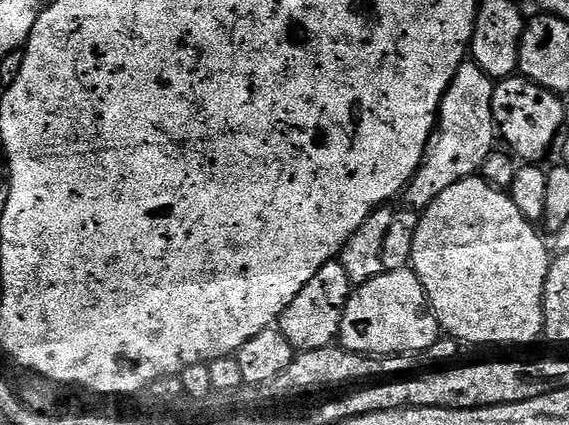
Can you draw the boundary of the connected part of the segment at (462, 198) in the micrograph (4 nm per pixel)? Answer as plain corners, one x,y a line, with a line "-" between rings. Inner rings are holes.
472,177
457,181
457,185
449,185
441,197
437,197
419,216
419,229
417,236
417,274
421,285
427,294
430,310
434,311
440,328
447,331
455,339
463,343
531,343
545,328
545,316
543,314
543,294
545,293
545,281
551,268
552,256
547,255
547,247
539,236
539,231
532,220
527,219
521,213
514,200
506,190
498,191
491,183
486,183
483,177

